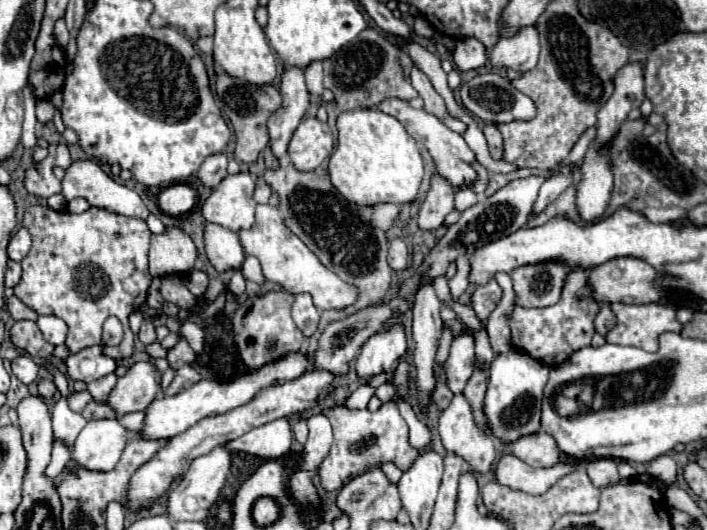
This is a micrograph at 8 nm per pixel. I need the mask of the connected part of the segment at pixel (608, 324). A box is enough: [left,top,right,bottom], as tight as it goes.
[595,306,615,336]

